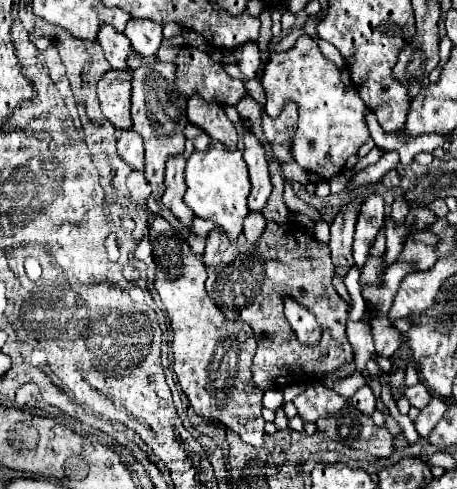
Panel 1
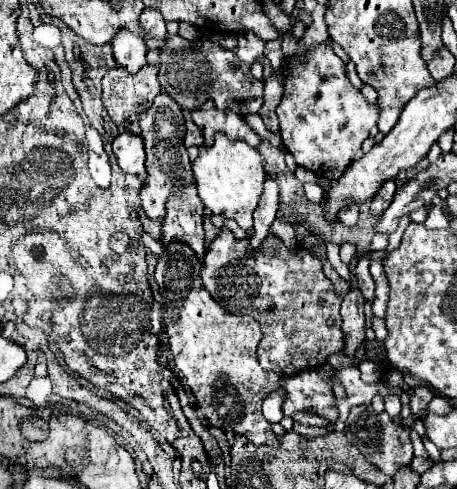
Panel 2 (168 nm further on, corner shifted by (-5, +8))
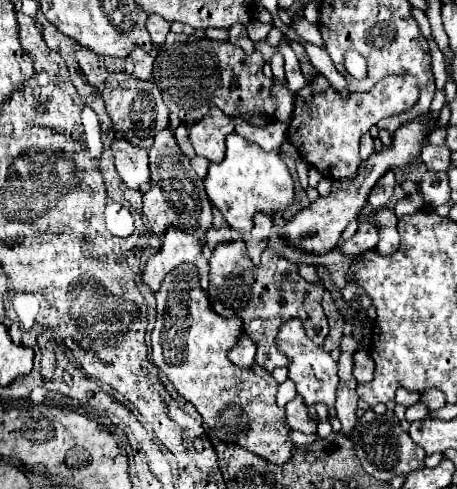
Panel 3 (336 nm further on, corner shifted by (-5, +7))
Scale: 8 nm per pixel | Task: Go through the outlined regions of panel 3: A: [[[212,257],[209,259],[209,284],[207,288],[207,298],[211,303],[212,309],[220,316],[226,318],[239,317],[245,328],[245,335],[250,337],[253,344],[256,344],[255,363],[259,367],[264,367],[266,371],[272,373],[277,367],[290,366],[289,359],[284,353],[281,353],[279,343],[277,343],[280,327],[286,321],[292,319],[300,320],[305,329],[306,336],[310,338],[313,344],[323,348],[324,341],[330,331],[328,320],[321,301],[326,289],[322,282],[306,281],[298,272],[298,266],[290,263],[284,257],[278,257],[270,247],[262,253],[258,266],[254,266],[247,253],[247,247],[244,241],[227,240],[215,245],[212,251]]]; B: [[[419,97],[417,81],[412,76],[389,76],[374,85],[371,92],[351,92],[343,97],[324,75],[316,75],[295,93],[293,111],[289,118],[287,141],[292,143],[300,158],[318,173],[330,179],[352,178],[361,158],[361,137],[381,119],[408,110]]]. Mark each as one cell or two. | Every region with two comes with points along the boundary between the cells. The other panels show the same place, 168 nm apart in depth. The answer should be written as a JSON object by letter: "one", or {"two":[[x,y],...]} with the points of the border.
{"A":"one","B":"one"}

